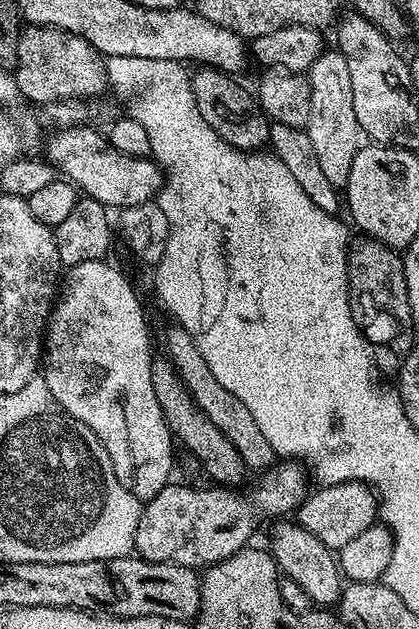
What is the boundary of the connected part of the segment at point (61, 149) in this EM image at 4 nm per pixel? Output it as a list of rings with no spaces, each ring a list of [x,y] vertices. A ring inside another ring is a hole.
[[[87,126],[59,127],[45,141],[45,159],[58,174],[69,180],[79,193],[100,202],[107,210],[140,206],[154,200],[162,191],[164,173],[153,159],[120,154],[105,135]],[[114,208],[114,209],[113,209]]]

